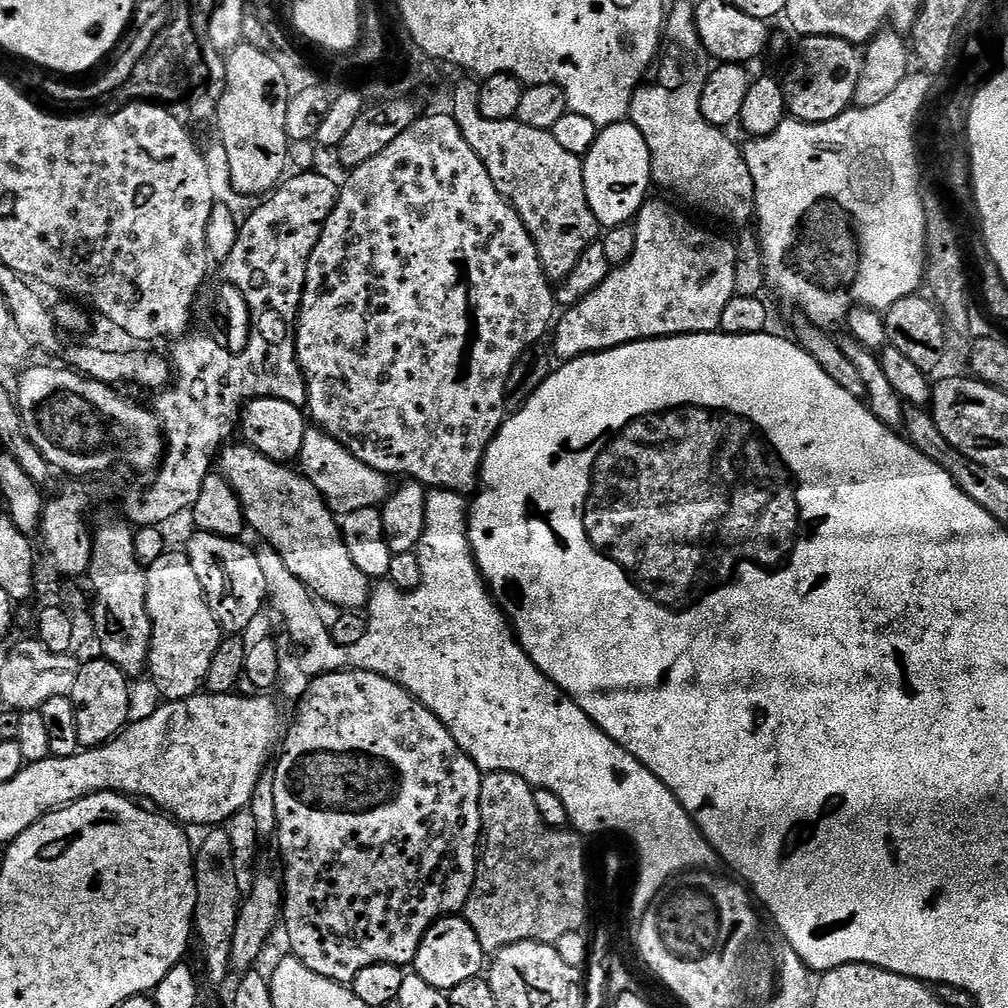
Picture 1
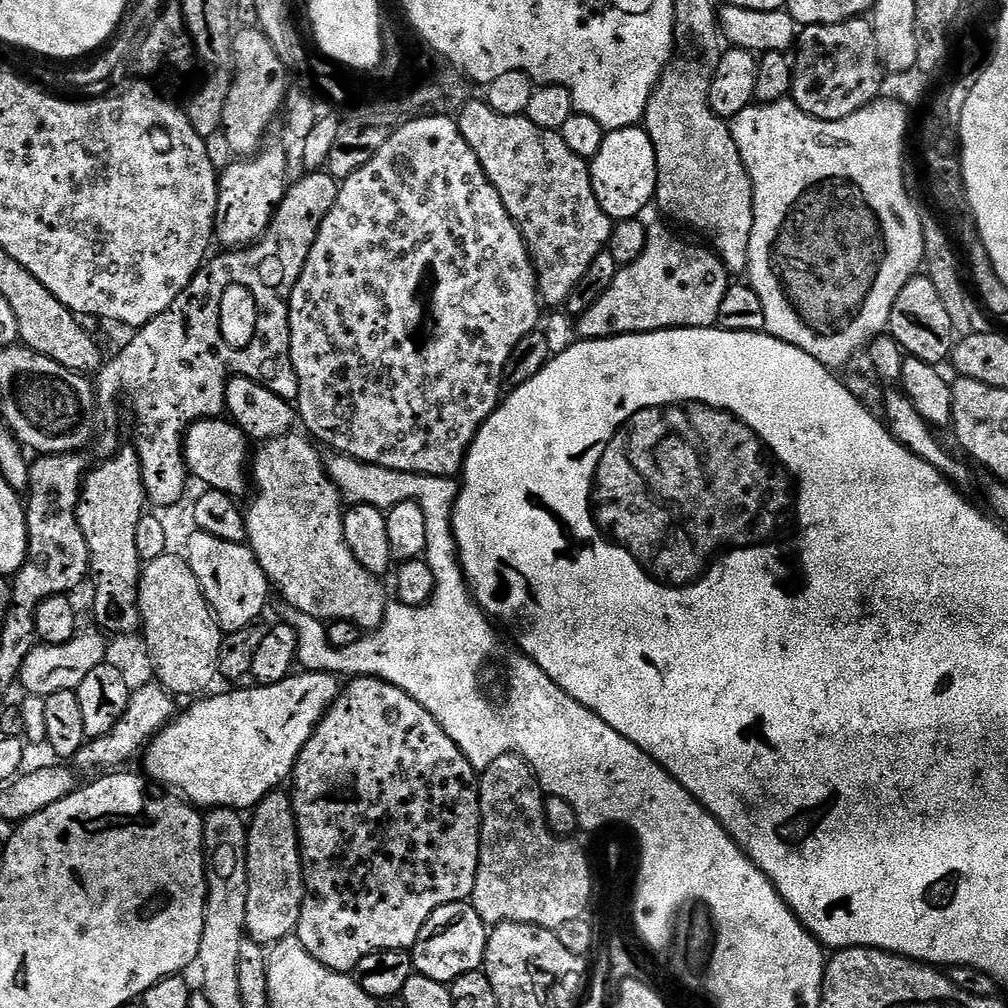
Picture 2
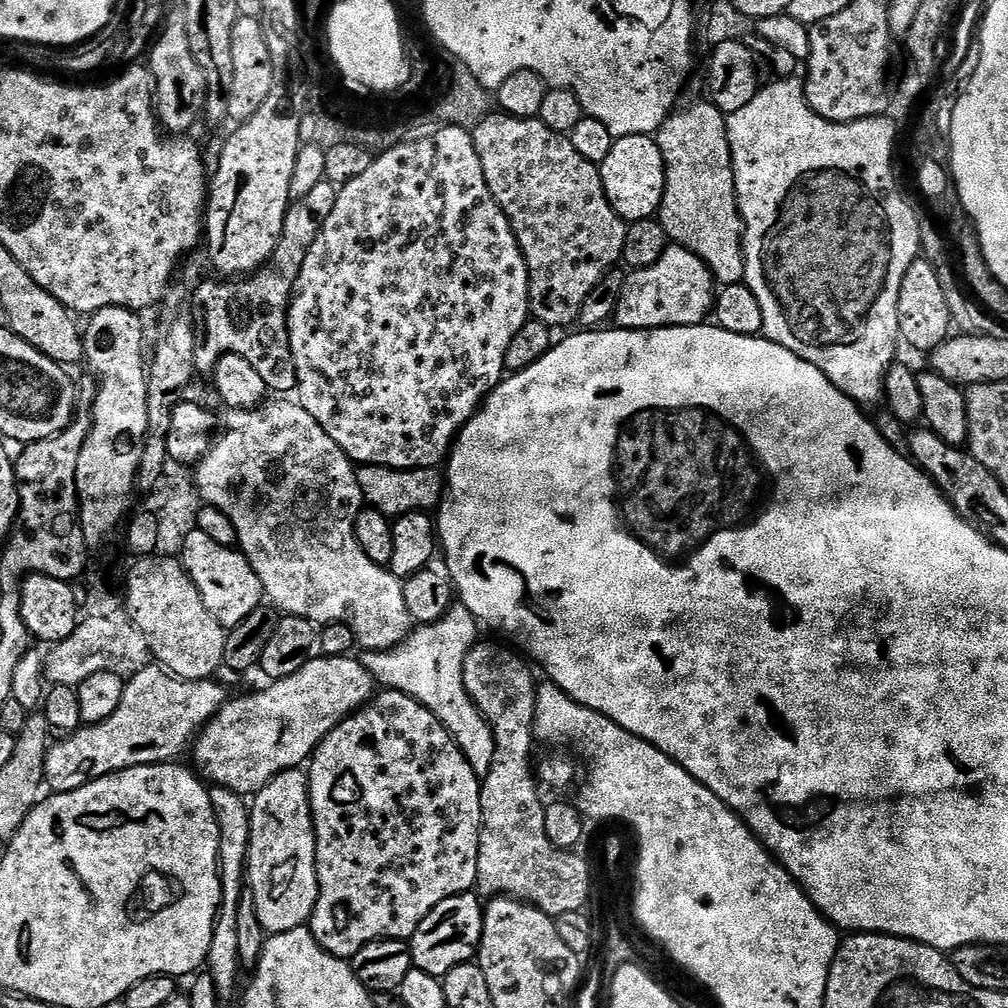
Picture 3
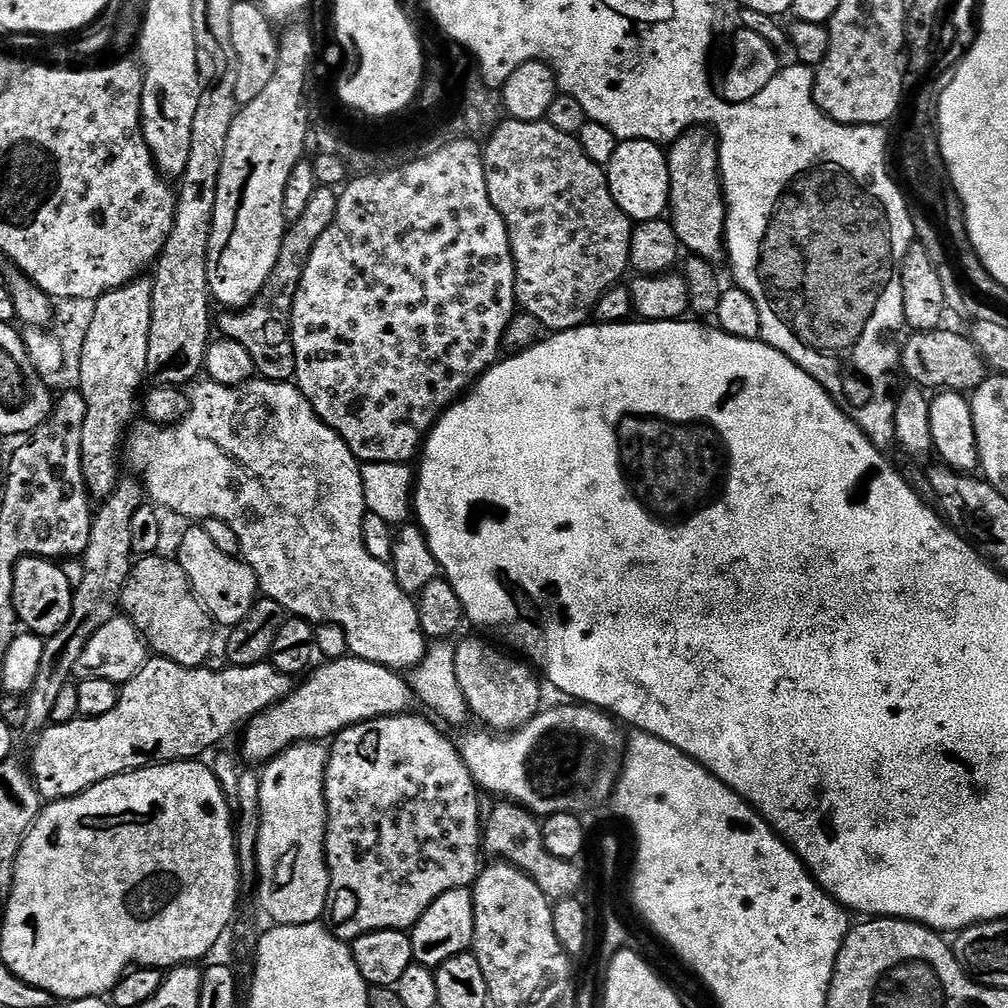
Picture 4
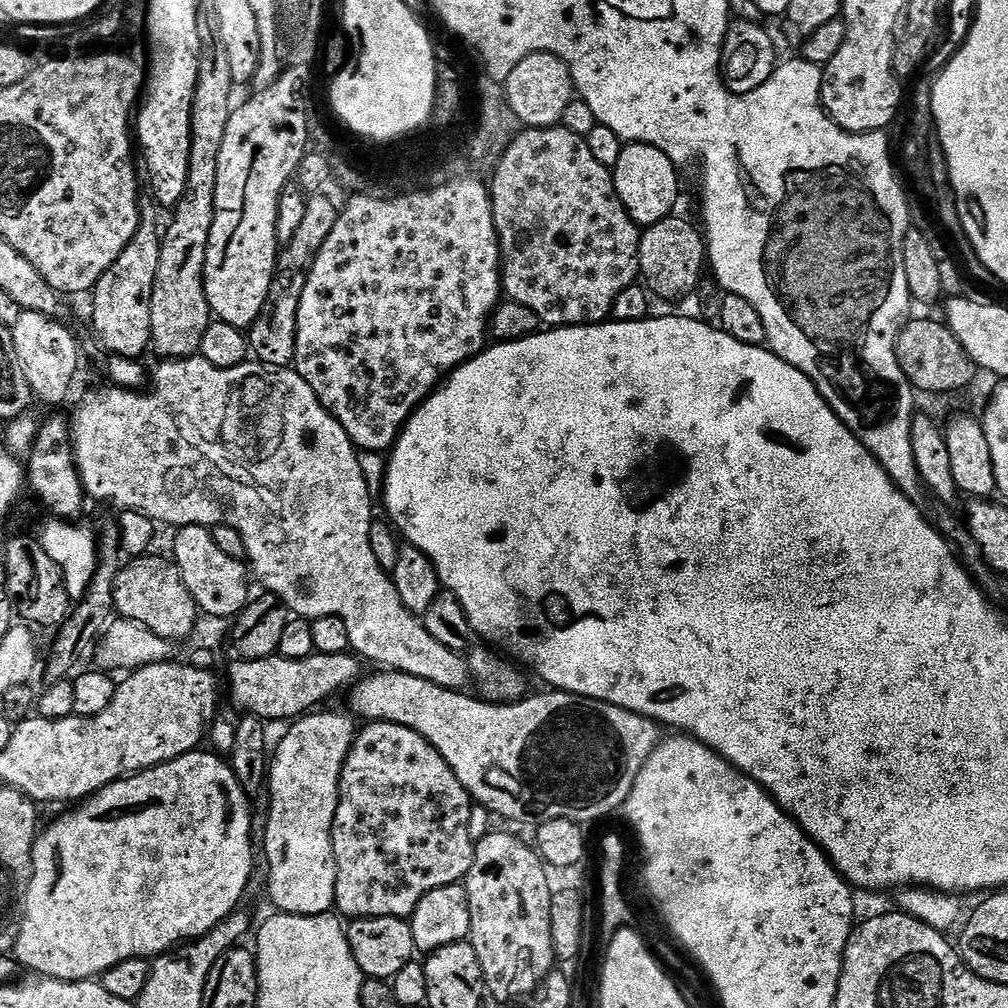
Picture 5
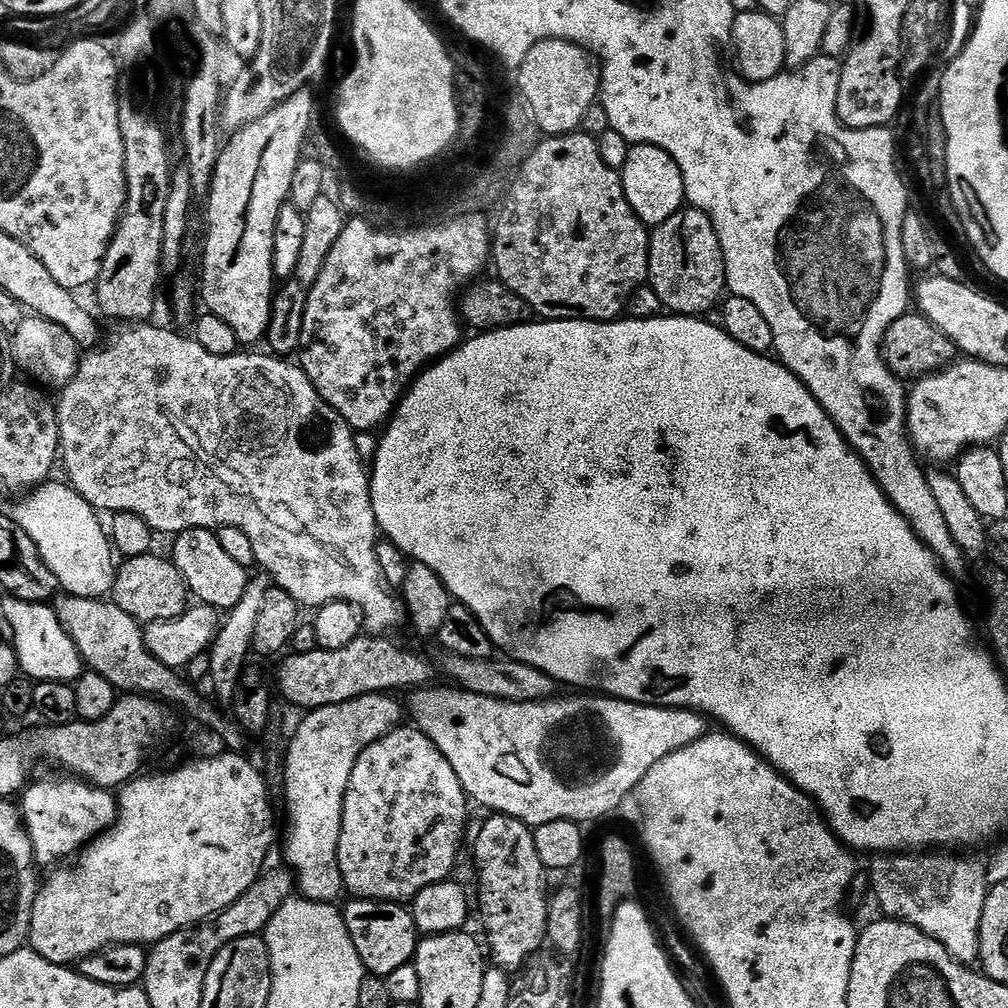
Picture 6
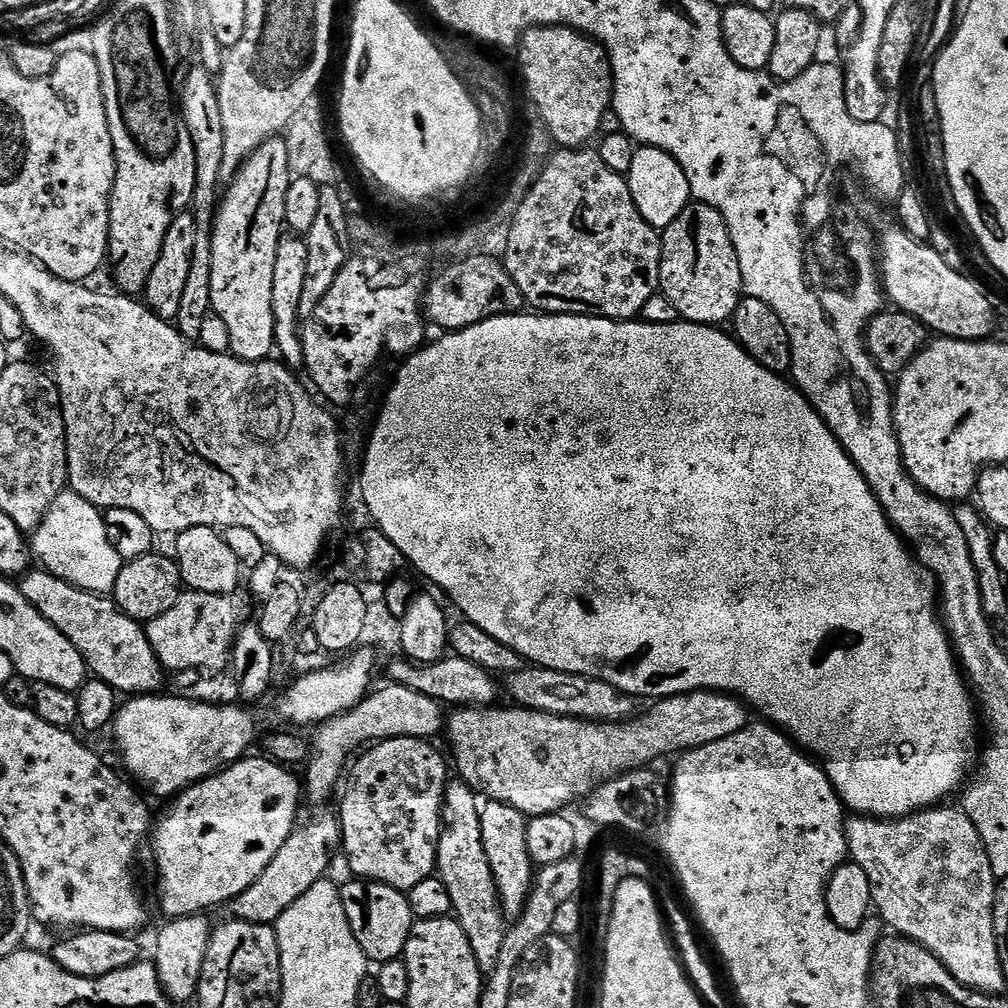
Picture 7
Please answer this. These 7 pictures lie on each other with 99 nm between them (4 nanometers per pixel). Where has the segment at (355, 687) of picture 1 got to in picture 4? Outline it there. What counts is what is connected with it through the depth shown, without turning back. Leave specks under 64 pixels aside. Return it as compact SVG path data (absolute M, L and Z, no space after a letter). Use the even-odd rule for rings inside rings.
M397 714L380 716L376 720L367 720L353 724L342 732L337 732L330 744L328 765L324 775L324 798L328 811L328 829L324 834L324 854L328 857L328 897L324 907L323 919L333 936L345 942L357 940L378 930L410 930L430 910L430 906L442 894L459 888L471 889L482 867L482 812L480 816L481 793L476 787L476 780L464 764L459 747L456 748L431 724L420 716Z

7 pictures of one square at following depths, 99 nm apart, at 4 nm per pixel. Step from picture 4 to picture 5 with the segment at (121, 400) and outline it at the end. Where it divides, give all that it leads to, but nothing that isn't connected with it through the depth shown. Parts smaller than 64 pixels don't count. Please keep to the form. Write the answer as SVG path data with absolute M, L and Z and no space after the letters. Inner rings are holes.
M152 212L143 213L138 230L134 238L118 254L118 262L102 274L102 278L92 289L94 300L94 314L90 321L90 327L96 331L96 336L100 339L100 344L105 348L104 352L113 356L126 356L133 358L143 357L144 351L149 351L152 342L152 331L150 330L150 298L154 290L154 278L158 274L158 258L160 257L160 242L162 239L161 229L156 229L156 216Z

